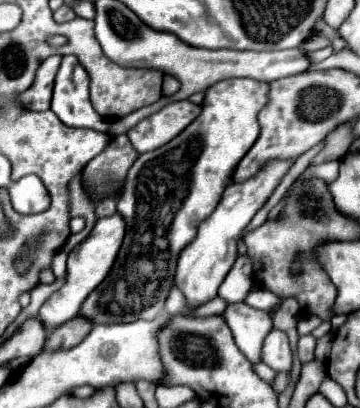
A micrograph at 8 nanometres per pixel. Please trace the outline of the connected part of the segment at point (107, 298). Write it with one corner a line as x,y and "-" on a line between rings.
250,78
222,80
206,90
200,116
168,146
140,154
130,166
118,212
128,224
116,264
104,282
84,300
80,314
102,322
154,320
174,286
176,258
196,236
196,226
216,208
220,194
230,184
232,170
260,134
258,112
268,104
268,82

